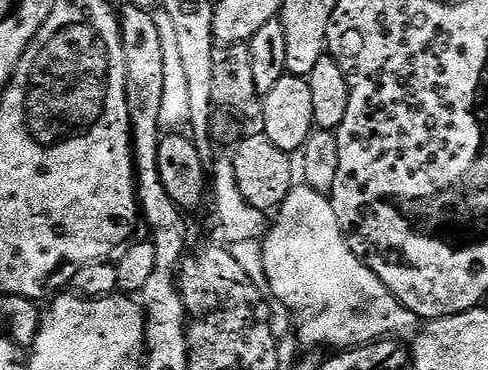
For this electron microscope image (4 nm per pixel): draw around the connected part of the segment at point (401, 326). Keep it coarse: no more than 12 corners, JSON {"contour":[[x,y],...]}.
{"contour":[[295,185],[260,242],[304,345],[406,340],[327,195]]}

